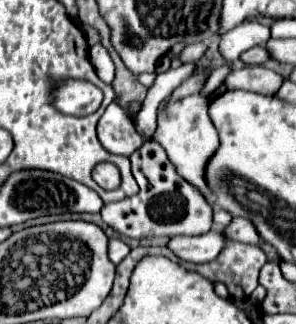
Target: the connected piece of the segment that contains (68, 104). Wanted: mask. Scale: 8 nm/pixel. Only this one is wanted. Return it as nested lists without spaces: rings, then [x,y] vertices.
[[[66,80],[54,90],[54,107],[70,116],[92,114],[103,100],[102,91],[84,80]]]

